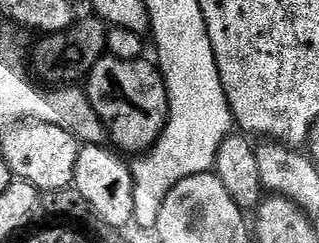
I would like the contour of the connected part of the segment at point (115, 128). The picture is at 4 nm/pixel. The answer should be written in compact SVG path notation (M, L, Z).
M105 57L94 65L86 80L86 94L92 108L104 120L111 142L116 142L115 146L124 153L148 152L168 123L168 83L160 76L159 69L146 60L144 57L134 61Z

